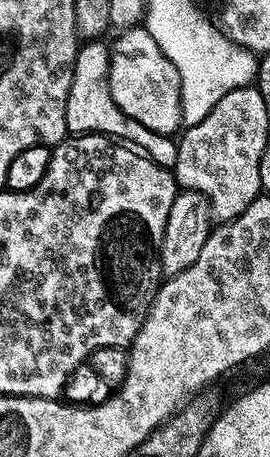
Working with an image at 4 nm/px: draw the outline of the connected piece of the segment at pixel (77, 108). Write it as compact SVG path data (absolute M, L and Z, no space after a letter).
M94 38L79 47L72 74L72 86L68 90L68 102L66 103L67 133L111 137L115 141L125 142L141 150L161 168L173 169L174 163L178 161L177 143L171 137L161 136L148 130L148 126L140 126L136 118L128 118L128 114L124 114L124 110L116 106L110 89L110 48L102 43L101 39Z

